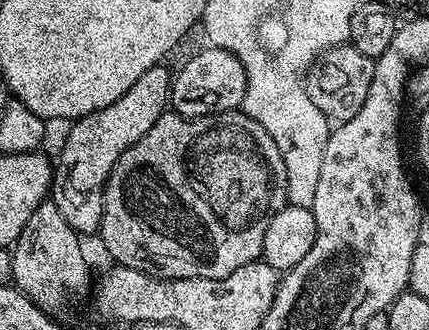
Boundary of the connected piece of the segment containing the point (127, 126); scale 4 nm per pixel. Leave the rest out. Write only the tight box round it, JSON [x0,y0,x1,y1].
[52,63,172,234]

